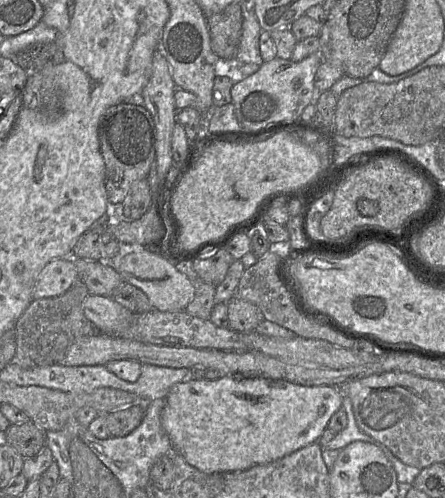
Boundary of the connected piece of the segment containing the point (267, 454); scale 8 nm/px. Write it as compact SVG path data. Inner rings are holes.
M224 375L217 380L187 379L171 387L165 397L166 404L161 416L162 428L172 443L172 452L181 454L186 462L207 474L233 472L249 469L255 465L266 464L291 454L319 440L322 432L328 427L328 421L342 407L343 394L338 386L303 386L286 380L272 380L263 377L239 377L239 375Z

